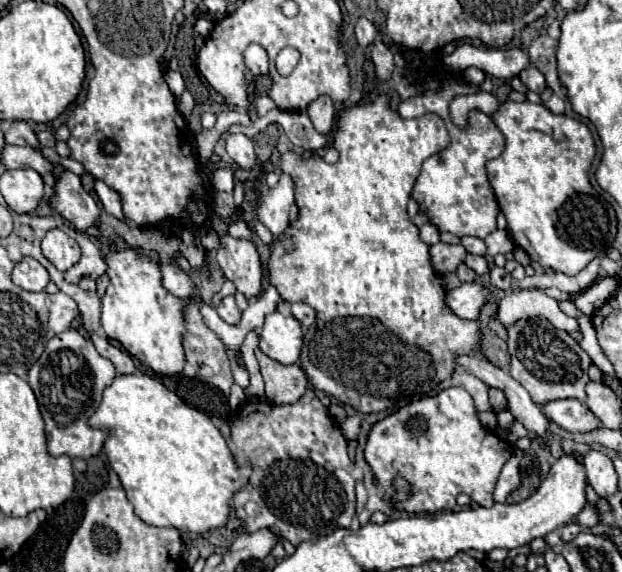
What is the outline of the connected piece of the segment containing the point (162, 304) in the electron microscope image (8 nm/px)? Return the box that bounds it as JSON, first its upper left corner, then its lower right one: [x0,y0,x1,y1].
[102,248,190,376]

